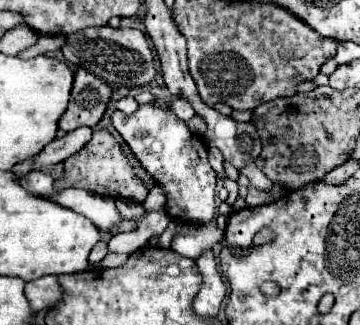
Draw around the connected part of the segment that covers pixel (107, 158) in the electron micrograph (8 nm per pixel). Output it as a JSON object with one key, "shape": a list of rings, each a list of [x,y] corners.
{"shape":[[[94,131],[92,139],[74,155],[70,155],[64,161],[64,173],[62,177],[54,181],[57,190],[76,187],[76,189],[86,189],[90,193],[106,195],[106,197],[122,197],[122,199],[132,199],[142,203],[148,195],[148,189],[142,185],[142,181],[132,173],[132,167],[128,165],[126,155],[122,153],[120,145],[114,141],[114,137],[106,131]]]}

